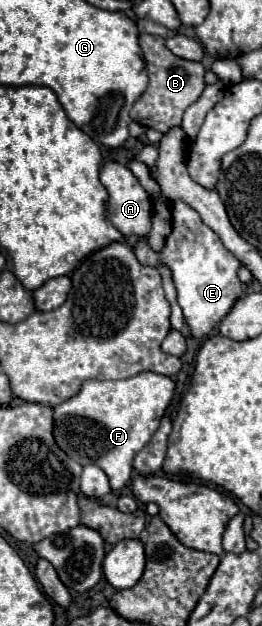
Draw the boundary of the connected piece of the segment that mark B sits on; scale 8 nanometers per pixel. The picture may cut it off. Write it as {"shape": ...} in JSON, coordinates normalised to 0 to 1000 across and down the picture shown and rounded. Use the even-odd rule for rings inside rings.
{"shape":[[[538,54],[531,70],[546,80],[546,93],[569,112],[569,137],[553,150],[515,163],[500,173],[500,188],[561,204],[637,211],[668,201],[691,201],[698,179],[752,163],[767,147],[782,144],[782,109],[767,99],[729,99],[676,93],[653,80],[637,80],[630,67],[615,58],[576,58],[576,54]]]}

